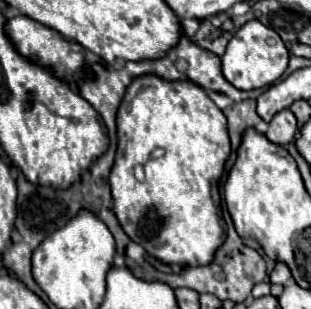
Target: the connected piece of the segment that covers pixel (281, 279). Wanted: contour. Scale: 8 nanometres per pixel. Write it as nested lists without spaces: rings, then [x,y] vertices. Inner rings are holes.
[[[279,262],[269,277],[271,284],[287,284],[291,280],[291,270],[283,262]]]

